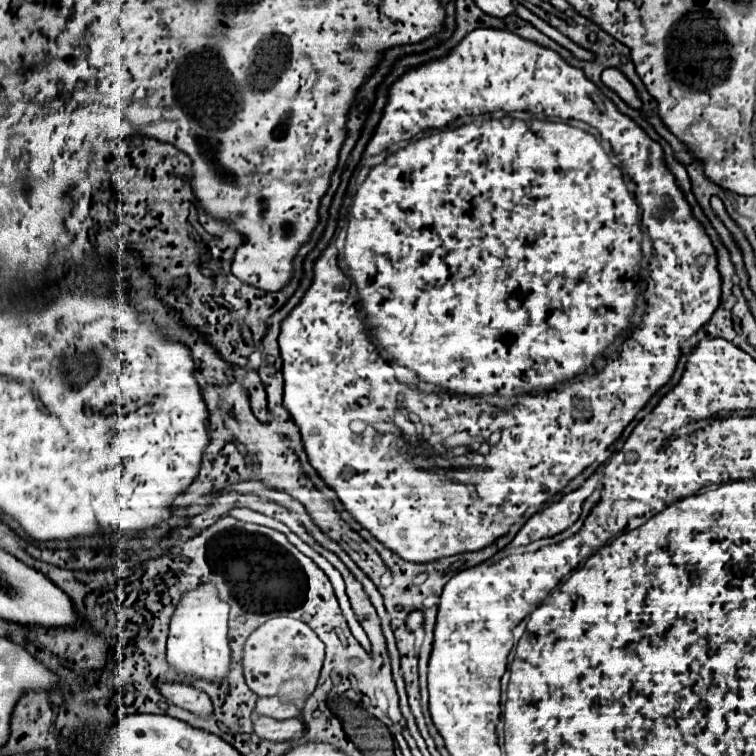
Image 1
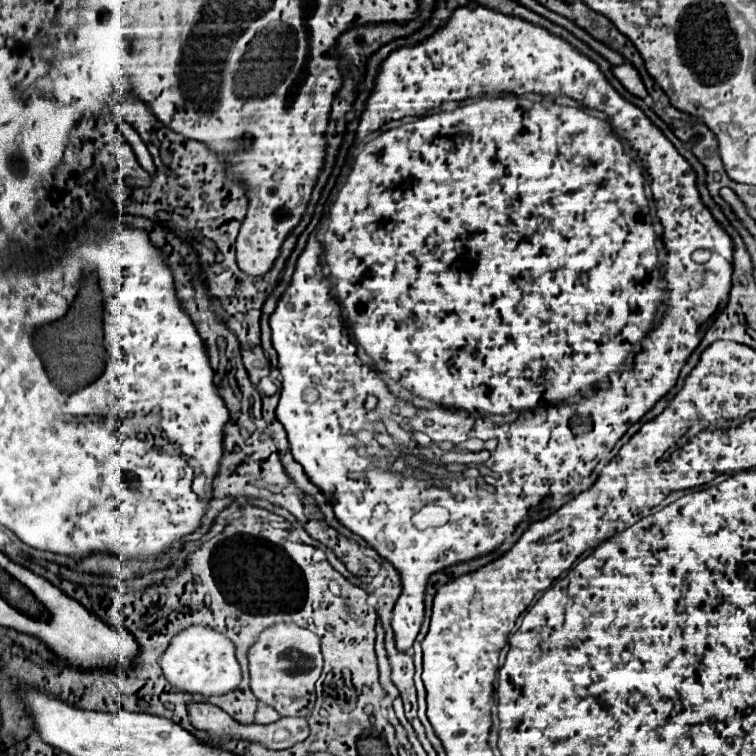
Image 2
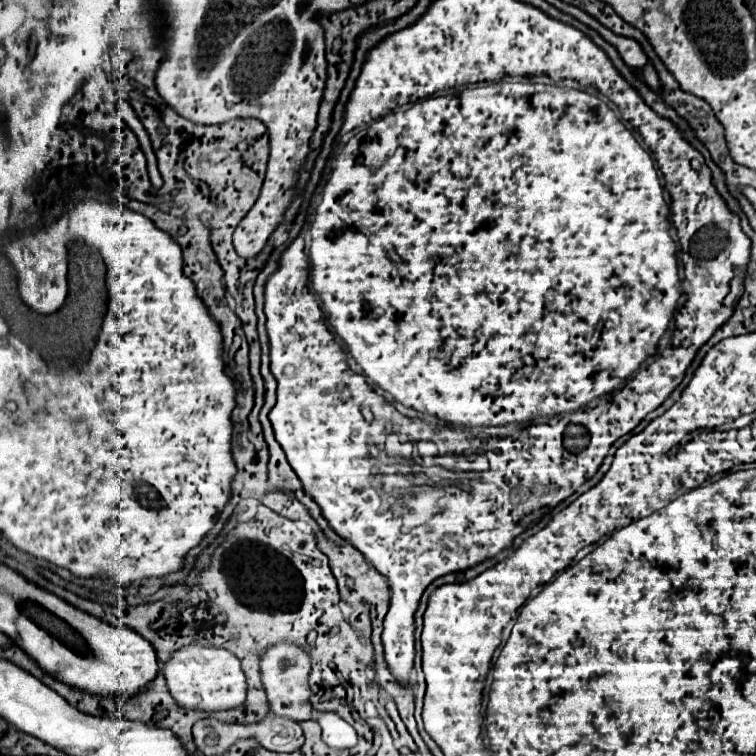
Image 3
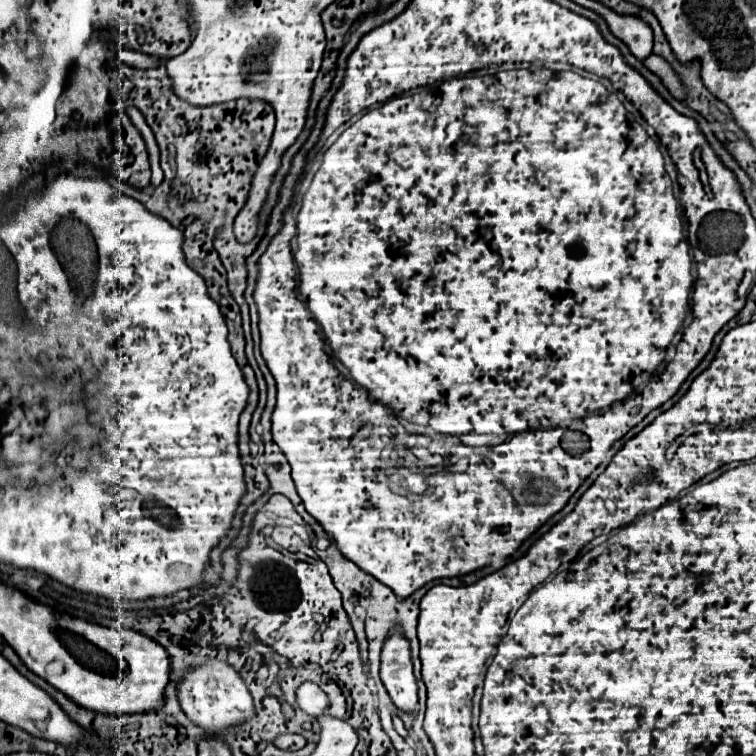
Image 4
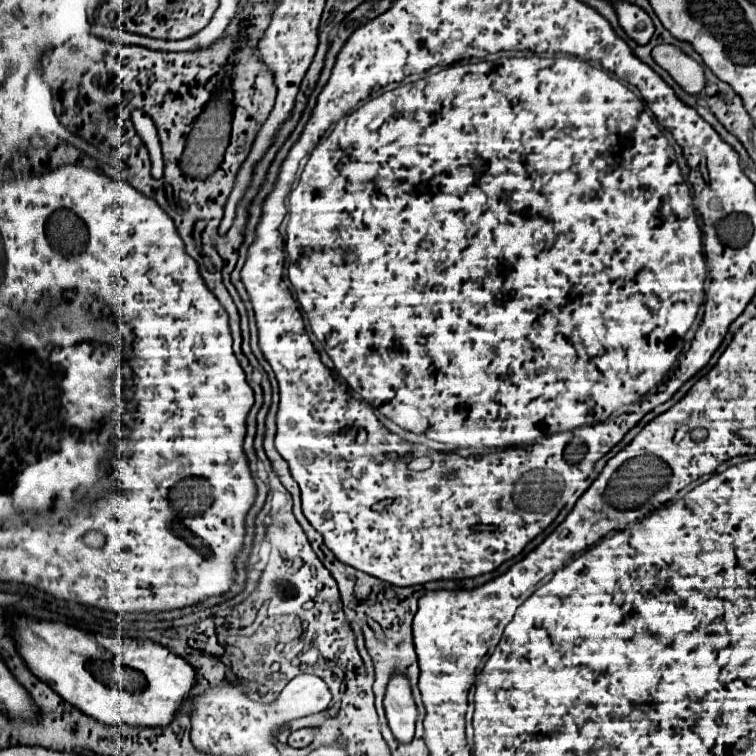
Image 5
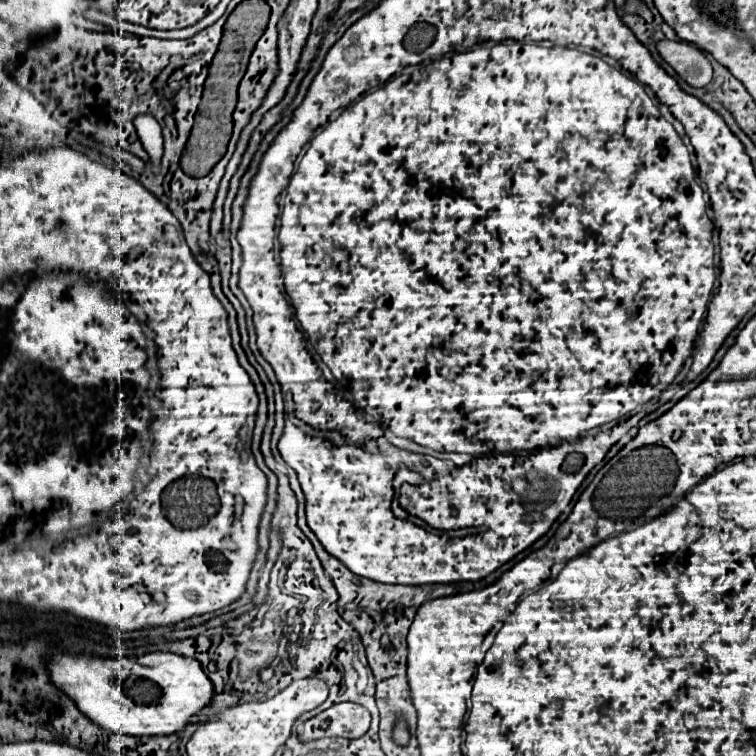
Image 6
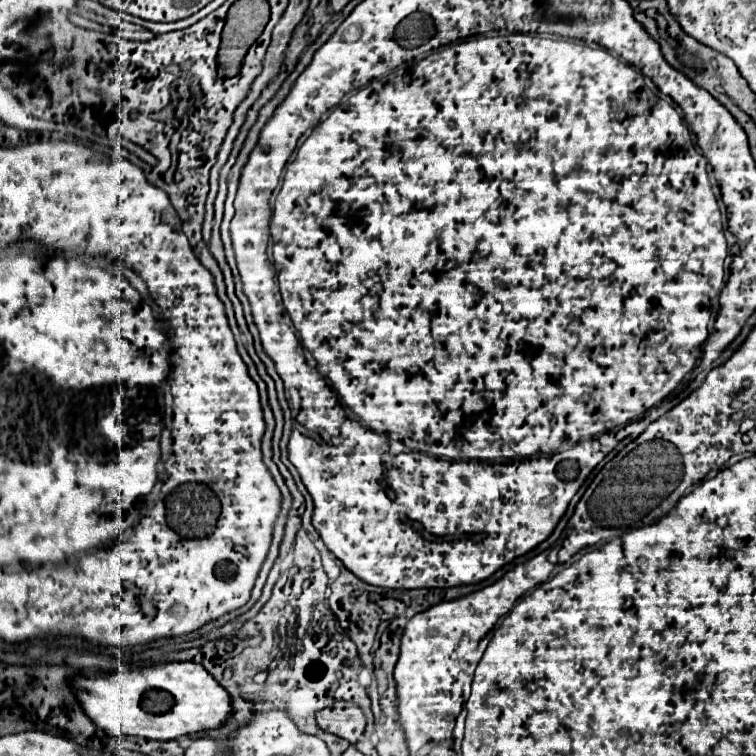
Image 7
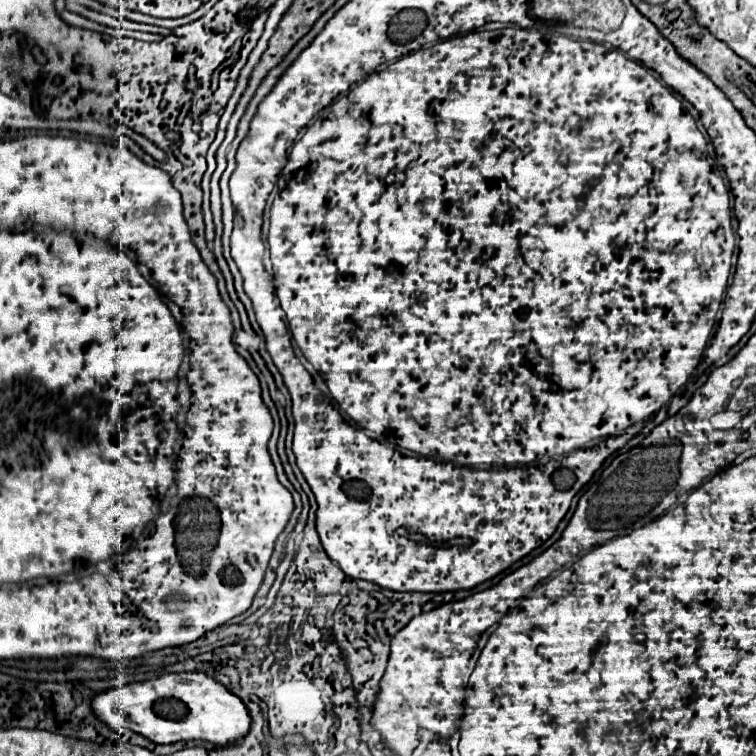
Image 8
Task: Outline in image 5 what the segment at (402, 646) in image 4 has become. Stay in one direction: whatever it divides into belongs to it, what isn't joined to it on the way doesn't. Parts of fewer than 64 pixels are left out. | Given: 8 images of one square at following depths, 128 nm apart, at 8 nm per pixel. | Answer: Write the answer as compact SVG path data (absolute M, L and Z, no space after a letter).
M394 676L386 688L384 698L388 726L394 738L402 744L410 744L414 738L414 722L416 722L416 704L412 700L410 684L402 676Z

